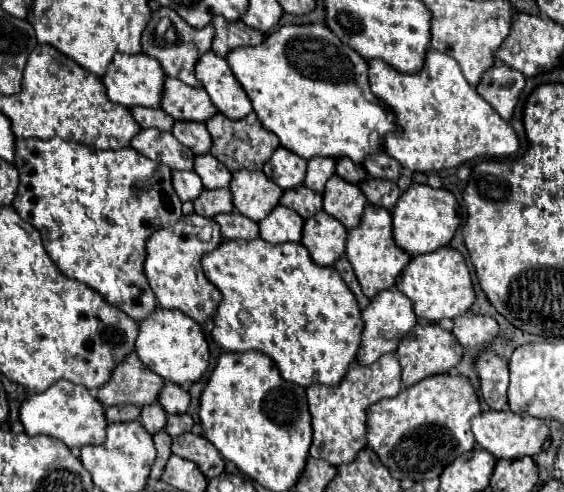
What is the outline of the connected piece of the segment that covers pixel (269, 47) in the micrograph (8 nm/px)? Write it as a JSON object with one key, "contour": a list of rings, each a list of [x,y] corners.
{"contour":[[[325,24],[283,26],[255,48],[237,48],[227,56],[227,62],[251,98],[253,110],[261,124],[279,136],[283,148],[305,160],[315,156],[335,160],[349,156],[353,162],[361,164],[367,156],[383,152],[387,132],[399,132],[395,116],[391,116],[389,108],[371,92],[367,60],[351,46],[343,44],[331,30],[327,30]]]}

